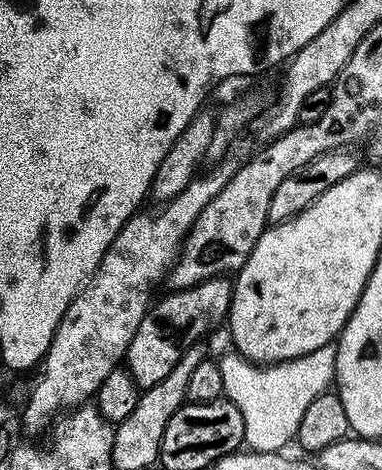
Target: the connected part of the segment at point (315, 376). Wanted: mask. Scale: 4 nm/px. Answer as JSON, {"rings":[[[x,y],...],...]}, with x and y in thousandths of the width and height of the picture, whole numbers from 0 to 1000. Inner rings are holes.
{"rings":[[[832,738],[777,764],[673,779],[623,751],[602,751],[571,766],[584,804],[584,840],[615,857],[636,887],[639,945],[660,962],[712,966],[741,955],[780,923],[798,870],[830,843],[853,834],[877,796],[877,738]]]}

